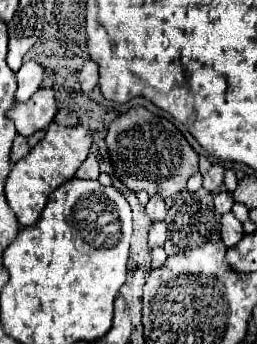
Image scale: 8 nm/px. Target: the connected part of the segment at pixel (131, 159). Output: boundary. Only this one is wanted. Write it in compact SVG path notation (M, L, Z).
M143 106L131 108L111 122L107 132L107 148L113 160L115 178L121 180L129 190L147 190L149 196L161 194L163 198L175 198L185 188L189 176L197 172L199 156L177 126L161 116L151 114Z

